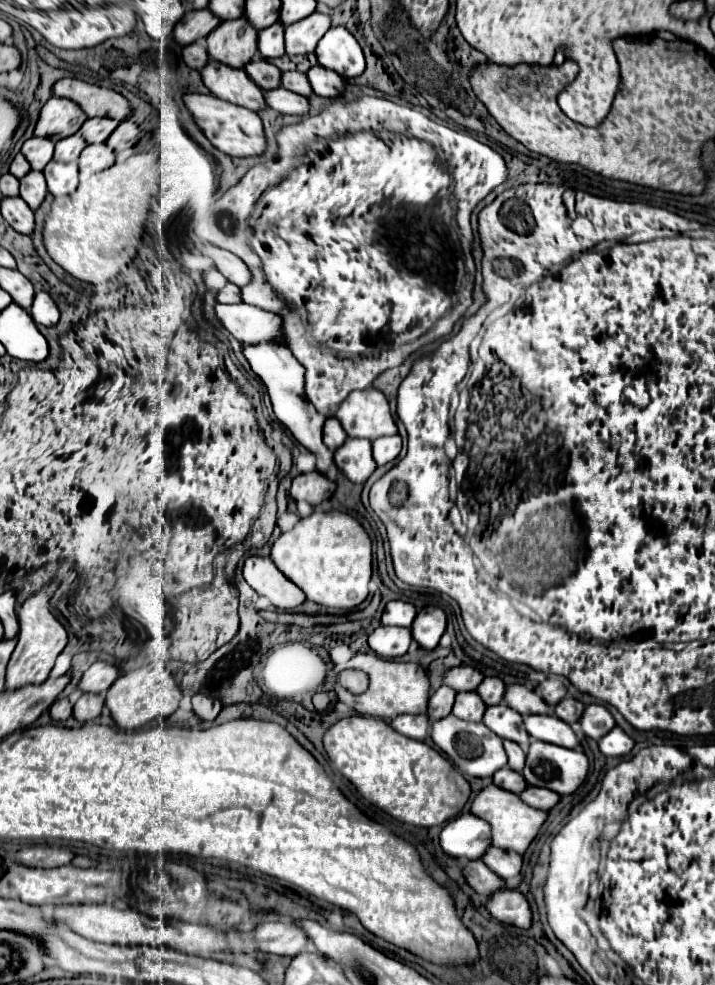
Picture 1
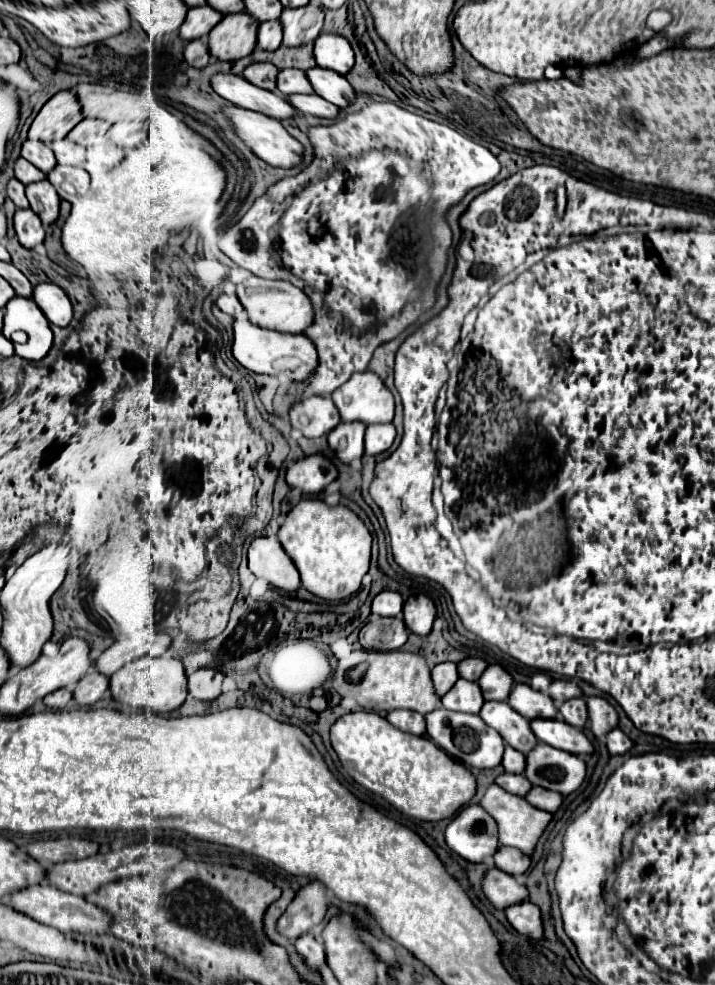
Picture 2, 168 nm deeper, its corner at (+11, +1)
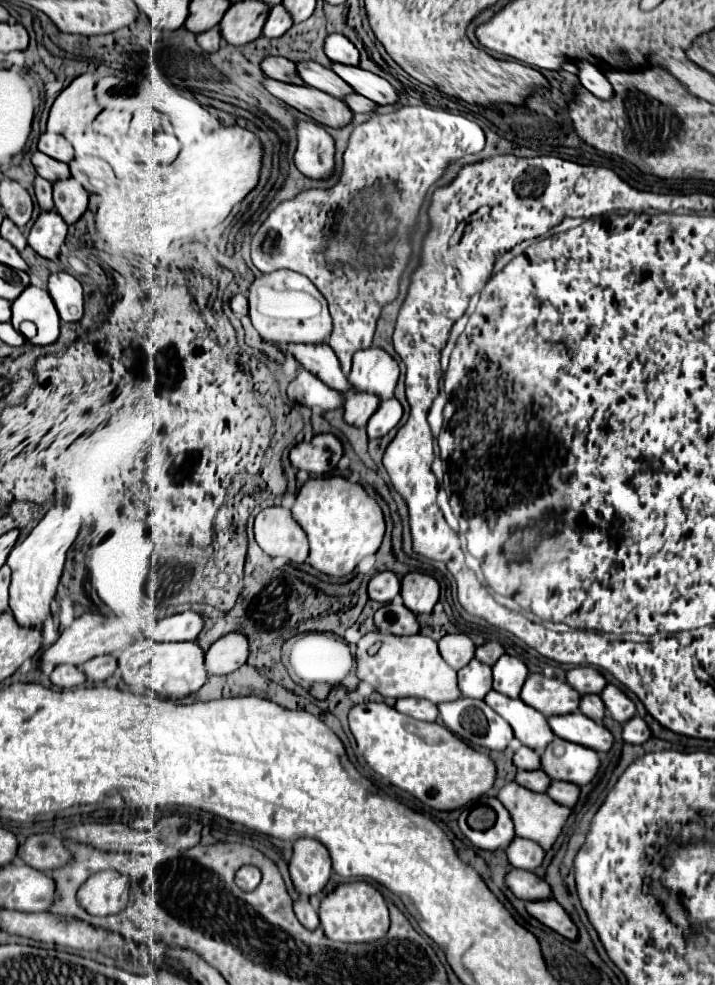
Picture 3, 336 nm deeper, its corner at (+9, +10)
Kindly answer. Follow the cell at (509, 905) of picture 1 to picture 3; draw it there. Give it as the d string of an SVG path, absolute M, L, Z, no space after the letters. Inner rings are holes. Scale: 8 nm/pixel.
M555 899L527 903L527 911L535 919L539 919L543 925L551 927L553 931L557 931L559 935L563 935L563 937L567 937L571 941L575 941L579 937L577 925L573 923L573 919L569 917L569 913Z

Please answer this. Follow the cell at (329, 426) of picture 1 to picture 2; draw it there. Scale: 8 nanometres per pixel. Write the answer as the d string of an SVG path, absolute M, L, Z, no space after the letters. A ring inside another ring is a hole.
M305 398L291 408L291 426L301 430L305 438L327 436L339 422L341 422L339 412L335 410L335 404L329 398Z

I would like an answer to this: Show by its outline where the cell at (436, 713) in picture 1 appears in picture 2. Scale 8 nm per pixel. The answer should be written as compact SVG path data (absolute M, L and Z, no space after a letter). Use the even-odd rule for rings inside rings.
M441 662L441 664L437 664L431 670L431 680L433 680L433 686L435 686L435 694L439 698L445 696L451 690L451 686L455 684L455 680L459 680L455 664L453 662Z

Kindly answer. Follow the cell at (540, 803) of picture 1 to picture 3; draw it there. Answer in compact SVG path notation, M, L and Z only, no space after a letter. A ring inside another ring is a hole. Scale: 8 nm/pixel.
M553 781L547 791L549 797L553 797L557 803L567 805L567 807L575 807L575 803L579 801L579 793L581 793L581 789L567 781Z

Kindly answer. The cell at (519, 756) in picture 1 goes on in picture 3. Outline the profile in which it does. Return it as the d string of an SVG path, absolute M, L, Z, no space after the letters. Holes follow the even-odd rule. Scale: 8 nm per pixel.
M519 747L519 749L515 751L513 763L517 765L517 769L535 771L535 769L541 767L541 757L539 757L539 753L535 753L535 751L529 749L529 747Z

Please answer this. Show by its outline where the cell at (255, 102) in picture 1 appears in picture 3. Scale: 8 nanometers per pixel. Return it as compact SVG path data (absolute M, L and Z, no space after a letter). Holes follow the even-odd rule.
M267 79L263 85L271 95L285 101L293 109L313 117L317 123L321 123L325 127L339 129L353 121L353 111L349 109L347 103L343 103L337 97L323 93L319 89L313 89L307 85L299 87L299 85L291 85L291 83L273 81L273 79Z

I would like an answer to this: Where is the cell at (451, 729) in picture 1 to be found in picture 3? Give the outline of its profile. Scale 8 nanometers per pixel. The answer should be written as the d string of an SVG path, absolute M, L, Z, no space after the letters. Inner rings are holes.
M461 697L457 701L449 701L449 703L441 703L437 705L439 713L441 713L441 721L443 725L453 731L455 735L459 735L463 741L471 743L473 747L481 747L481 749L489 749L489 751L503 751L509 741L513 739L513 729L509 727L509 723L505 719L501 719L485 701L481 699L467 699Z

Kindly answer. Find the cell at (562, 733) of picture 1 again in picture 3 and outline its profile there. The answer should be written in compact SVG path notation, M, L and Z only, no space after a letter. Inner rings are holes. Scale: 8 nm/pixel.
M569 713L559 717L549 717L549 725L553 733L565 741L595 749L595 751L609 751L613 747L613 735L605 725L595 723L593 719L585 717L583 713Z

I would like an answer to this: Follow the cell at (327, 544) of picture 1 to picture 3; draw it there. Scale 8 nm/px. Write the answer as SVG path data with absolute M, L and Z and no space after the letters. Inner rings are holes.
M321 477L309 479L297 493L297 501L293 505L293 517L305 529L309 537L309 563L327 575L343 577L355 569L355 565L365 557L377 553L385 535L385 519L379 503L367 495L367 491L359 483L351 483L345 477Z

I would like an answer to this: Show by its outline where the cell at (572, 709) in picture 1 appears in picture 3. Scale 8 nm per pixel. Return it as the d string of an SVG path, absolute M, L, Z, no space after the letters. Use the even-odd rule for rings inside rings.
M583 695L581 699L581 713L591 717L593 721L597 723L603 723L603 717L605 717L605 703L599 695Z

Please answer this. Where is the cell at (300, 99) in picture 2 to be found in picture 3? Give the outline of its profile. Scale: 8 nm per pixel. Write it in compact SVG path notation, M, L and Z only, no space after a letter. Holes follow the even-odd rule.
M349 95L343 99L355 113L373 113L379 105L375 101L369 101L367 97L363 95Z

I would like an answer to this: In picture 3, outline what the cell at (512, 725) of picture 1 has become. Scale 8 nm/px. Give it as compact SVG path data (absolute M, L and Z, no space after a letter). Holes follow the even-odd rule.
M489 691L485 703L513 727L515 737L525 747L543 753L545 747L555 739L555 733L549 729L547 717L537 709L525 705L521 699L511 699L503 693Z

